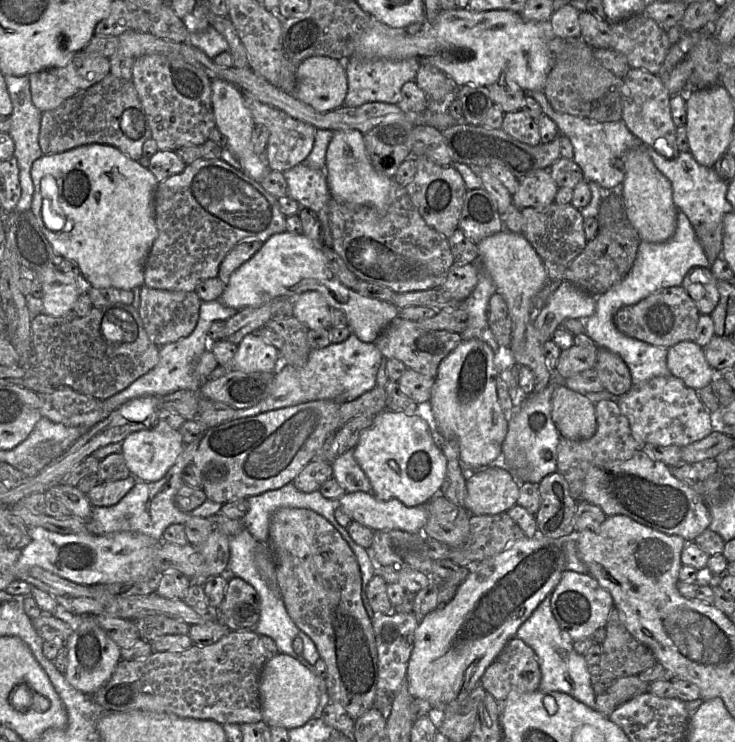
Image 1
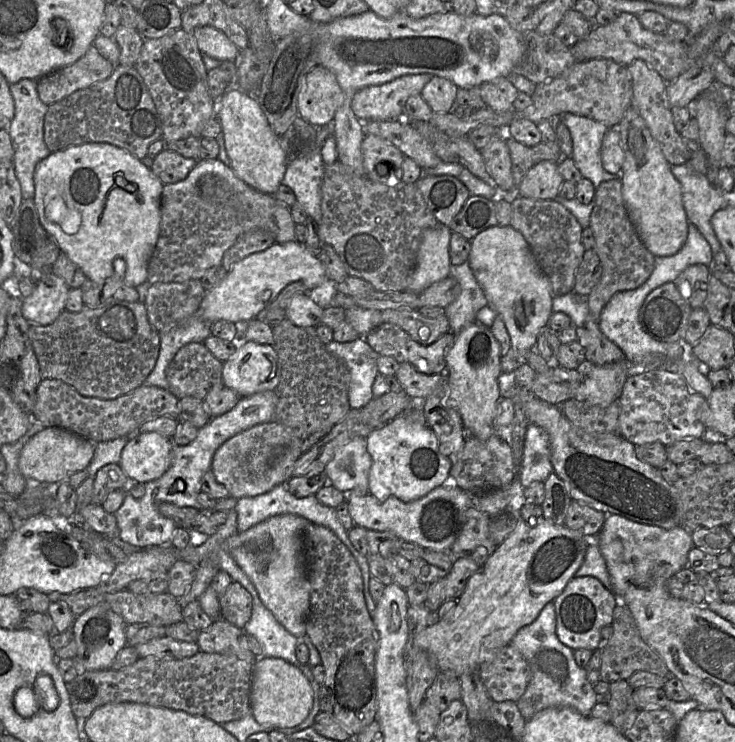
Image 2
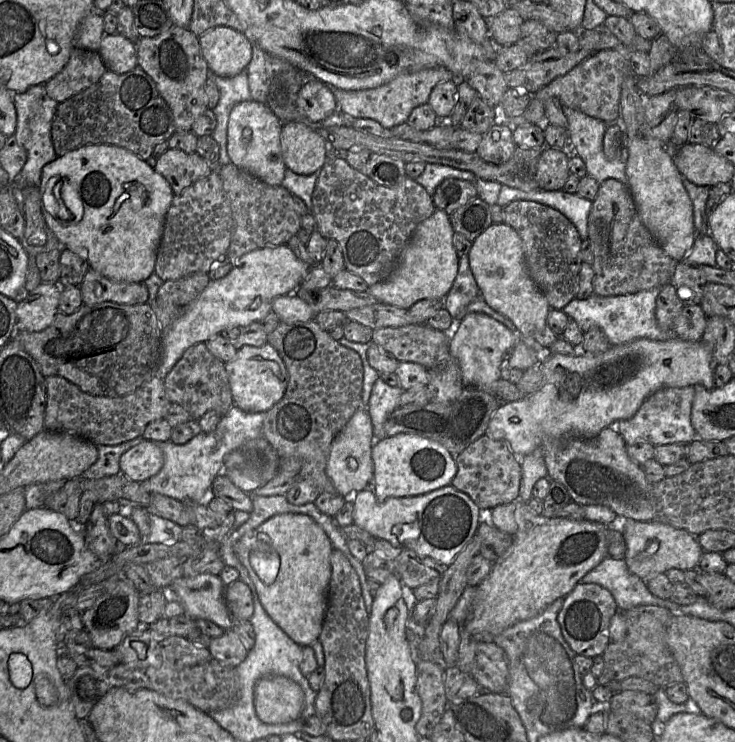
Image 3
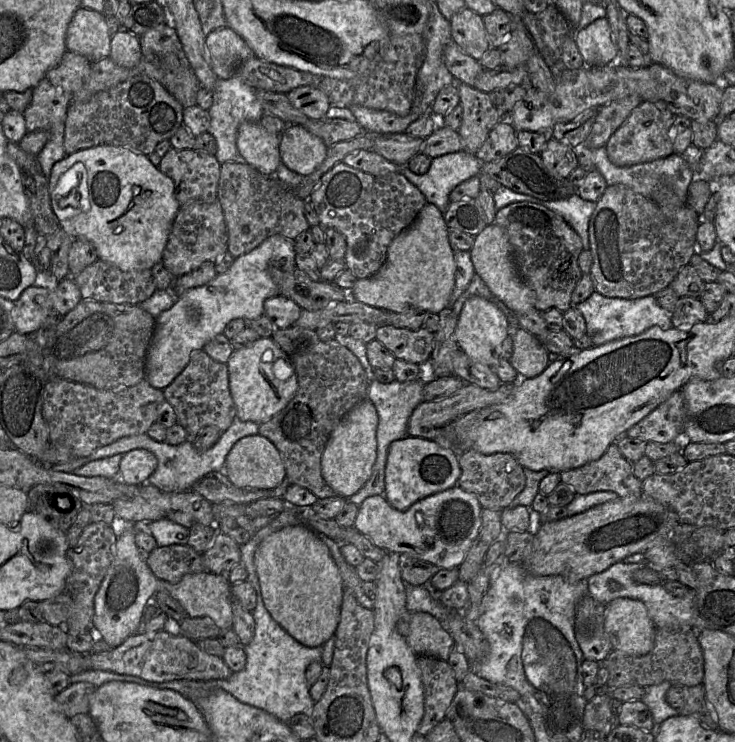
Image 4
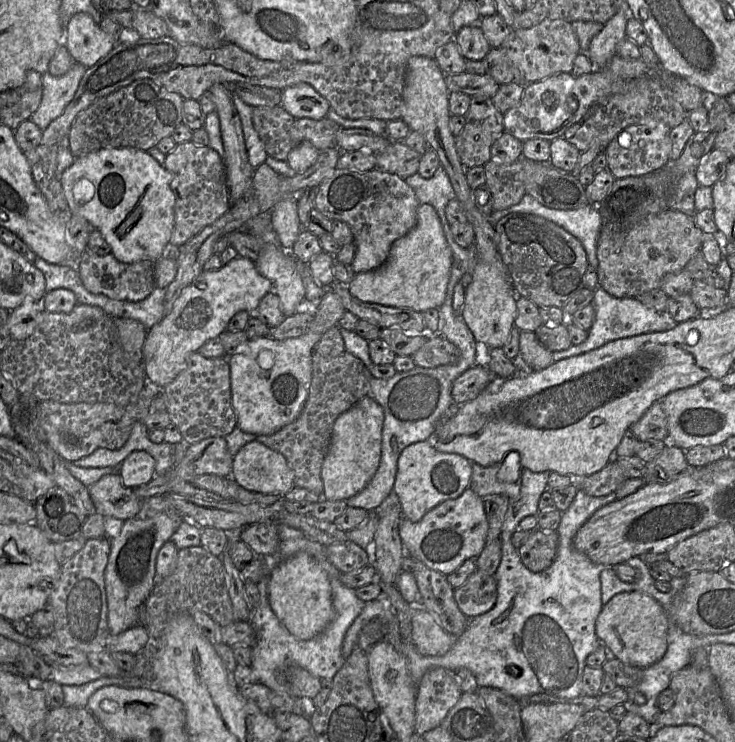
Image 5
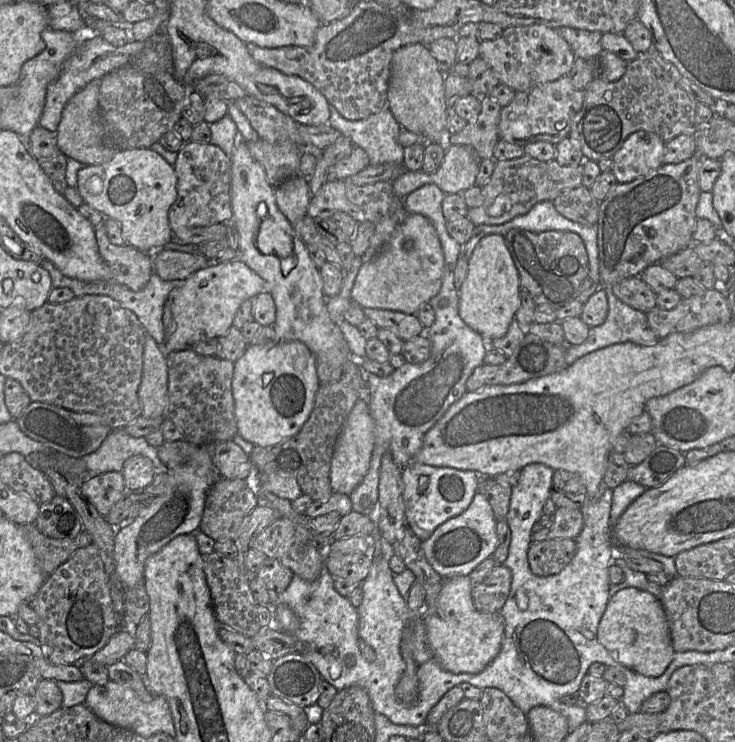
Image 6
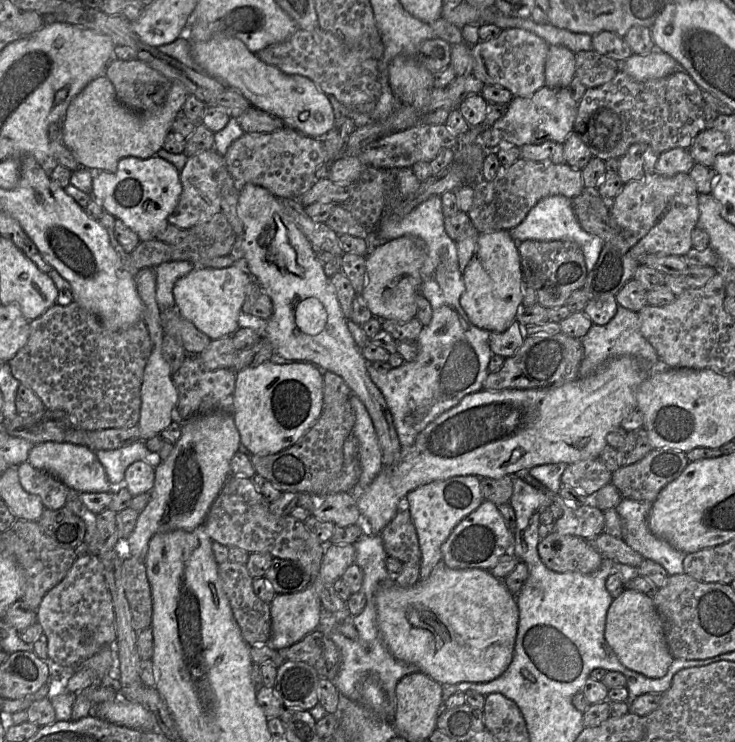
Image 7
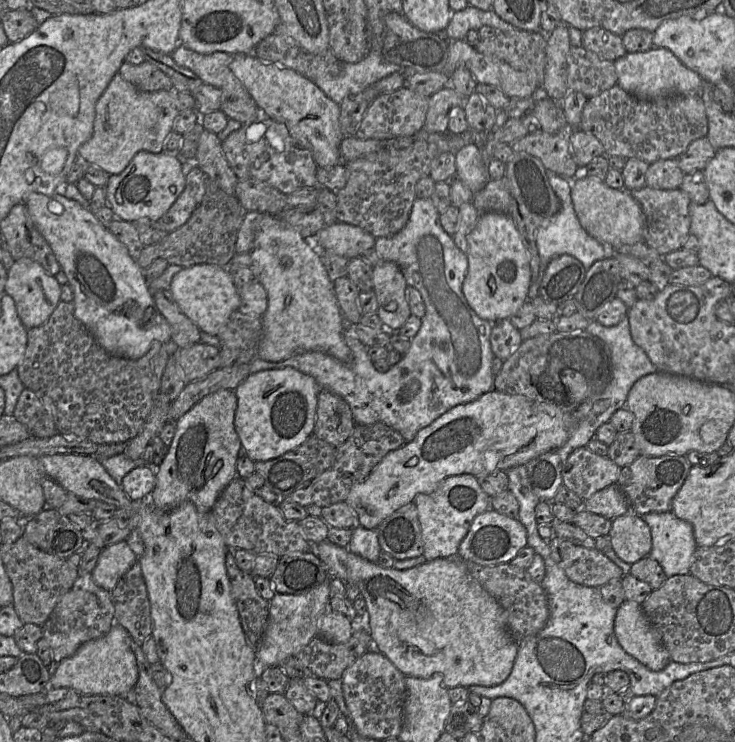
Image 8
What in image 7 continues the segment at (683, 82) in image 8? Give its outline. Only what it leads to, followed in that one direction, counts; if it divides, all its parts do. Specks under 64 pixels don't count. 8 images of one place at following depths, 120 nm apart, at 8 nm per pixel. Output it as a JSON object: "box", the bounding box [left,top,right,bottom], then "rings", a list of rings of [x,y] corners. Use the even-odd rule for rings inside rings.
{"box":[620,50,683,81],"rings":[[[662,50],[647,55],[632,54],[620,64],[620,69],[637,81],[656,79],[683,70],[680,64]]]}

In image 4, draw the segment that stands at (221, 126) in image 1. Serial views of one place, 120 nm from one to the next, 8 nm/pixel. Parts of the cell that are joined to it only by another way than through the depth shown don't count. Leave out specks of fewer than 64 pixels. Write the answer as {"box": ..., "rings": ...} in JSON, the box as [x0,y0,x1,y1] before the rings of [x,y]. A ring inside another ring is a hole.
{"box":[237,122,282,176],"rings":[[[243,122],[239,126],[237,148],[243,161],[266,176],[274,176],[282,162],[280,136],[267,131],[260,122]]]}

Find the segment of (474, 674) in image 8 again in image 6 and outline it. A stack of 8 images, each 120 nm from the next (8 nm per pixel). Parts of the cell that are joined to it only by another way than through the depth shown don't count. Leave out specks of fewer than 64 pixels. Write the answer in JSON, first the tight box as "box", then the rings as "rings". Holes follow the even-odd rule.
{"box":[425,576,505,674],"rings":[[[469,576],[445,578],[436,605],[425,614],[425,626],[433,657],[453,674],[482,672],[499,654],[505,622],[499,612],[484,613],[476,609]]]}

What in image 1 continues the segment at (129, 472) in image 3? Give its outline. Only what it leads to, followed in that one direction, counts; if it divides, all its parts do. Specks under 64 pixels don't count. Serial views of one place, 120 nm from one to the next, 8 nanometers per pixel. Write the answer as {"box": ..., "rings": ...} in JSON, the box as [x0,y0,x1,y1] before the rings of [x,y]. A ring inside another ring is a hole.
{"box":[122,420,184,482],"rings":[[[159,420],[150,429],[136,431],[122,441],[122,454],[126,464],[136,479],[145,482],[156,482],[162,479],[184,449],[179,430],[173,429],[166,421]]]}

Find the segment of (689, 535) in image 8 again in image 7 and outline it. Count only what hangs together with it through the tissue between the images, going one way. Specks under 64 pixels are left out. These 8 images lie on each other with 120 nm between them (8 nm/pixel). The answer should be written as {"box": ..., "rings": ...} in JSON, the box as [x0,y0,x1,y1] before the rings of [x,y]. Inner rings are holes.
{"box":[616,498,686,576],"rings":[[[622,498],[616,507],[622,522],[621,538],[645,559],[660,564],[670,576],[682,574],[686,554],[651,533],[648,527],[651,506],[650,502]]]}

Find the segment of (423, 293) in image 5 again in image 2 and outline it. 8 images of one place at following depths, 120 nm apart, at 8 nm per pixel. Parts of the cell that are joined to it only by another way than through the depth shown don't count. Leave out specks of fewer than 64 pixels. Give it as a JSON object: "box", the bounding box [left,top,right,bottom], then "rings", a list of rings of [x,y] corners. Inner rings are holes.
{"box":[406,223,451,294],"rings":[[[441,223],[423,233],[416,266],[408,278],[406,290],[420,294],[433,283],[450,275],[449,244],[451,234],[450,227]]]}

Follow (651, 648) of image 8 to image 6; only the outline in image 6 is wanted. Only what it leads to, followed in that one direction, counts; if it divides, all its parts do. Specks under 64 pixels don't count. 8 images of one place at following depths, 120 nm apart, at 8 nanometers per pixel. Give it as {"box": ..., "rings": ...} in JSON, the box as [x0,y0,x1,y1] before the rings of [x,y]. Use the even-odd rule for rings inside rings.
{"box":[598,587,675,677],"rings":[[[634,587],[624,588],[610,597],[599,622],[598,640],[619,663],[647,677],[661,676],[675,653],[660,599]]]}

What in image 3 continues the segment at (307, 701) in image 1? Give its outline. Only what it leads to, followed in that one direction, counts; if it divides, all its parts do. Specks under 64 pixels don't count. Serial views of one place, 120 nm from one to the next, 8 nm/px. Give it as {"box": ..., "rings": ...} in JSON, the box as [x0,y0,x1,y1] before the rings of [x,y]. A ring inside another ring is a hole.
{"box":[255,676,303,723],"rings":[[[265,676],[255,684],[255,712],[263,723],[289,723],[299,717],[303,705],[302,688],[287,677]]]}

